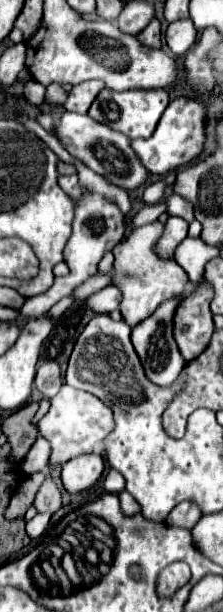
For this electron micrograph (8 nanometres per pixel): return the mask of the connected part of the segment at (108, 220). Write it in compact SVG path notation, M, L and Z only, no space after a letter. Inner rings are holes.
M85 191L83 199L77 201L73 233L71 233L71 237L67 241L67 247L65 247L65 261L67 261L71 273L67 277L57 279L57 283L53 283L53 287L49 291L45 291L41 295L35 295L35 297L29 297L25 301L25 305L21 307L21 313L27 315L27 317L41 317L45 311L49 311L51 305L55 305L59 299L67 297L73 291L73 287L77 287L89 275L97 273L97 265L99 265L103 253L113 249L123 239L123 233L125 233L125 217L119 211L119 207L105 201L101 195L93 195L93 193Z

